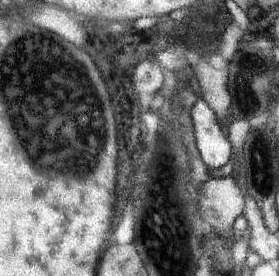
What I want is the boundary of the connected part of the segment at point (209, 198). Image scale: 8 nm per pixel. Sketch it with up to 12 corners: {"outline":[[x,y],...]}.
{"outline":[[231,176],[201,184],[200,219],[220,239],[245,213]]}

